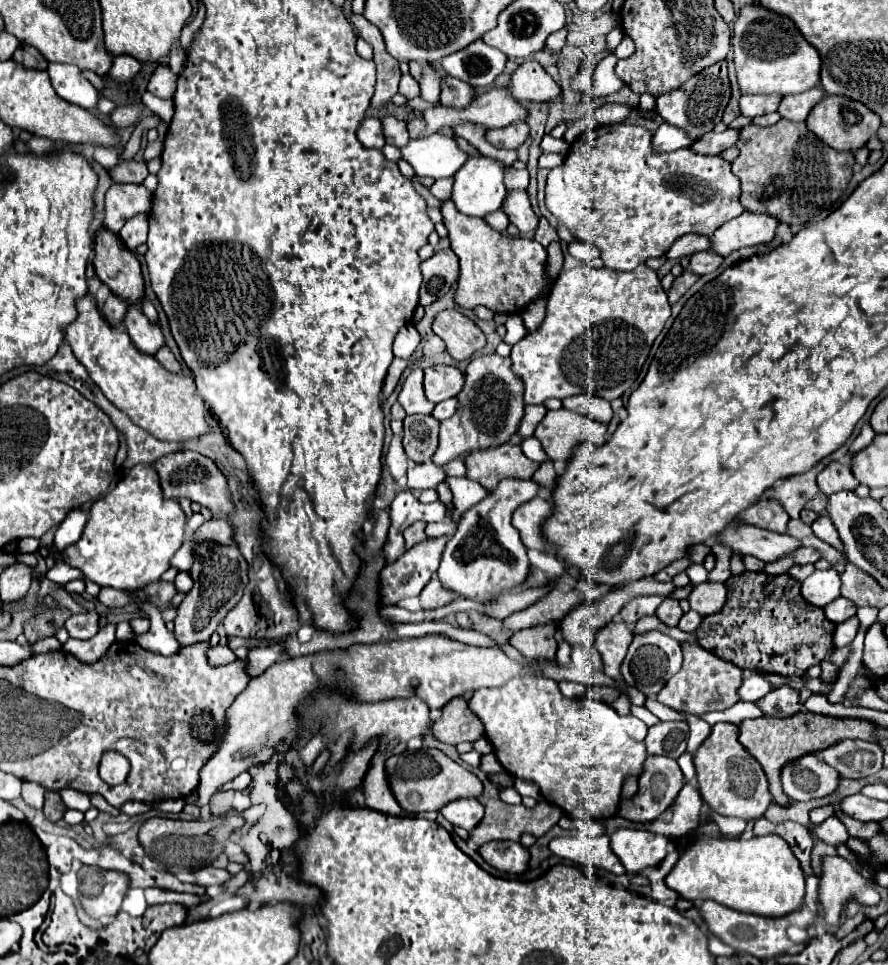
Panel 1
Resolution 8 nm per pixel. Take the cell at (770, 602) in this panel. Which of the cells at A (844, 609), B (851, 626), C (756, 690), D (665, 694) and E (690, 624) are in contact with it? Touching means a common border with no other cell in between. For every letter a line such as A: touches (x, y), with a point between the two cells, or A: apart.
A: touches (827, 618)
B: touches (832, 637)
C: touches (757, 671)
D: touches (719, 656)
E: touches (698, 625)

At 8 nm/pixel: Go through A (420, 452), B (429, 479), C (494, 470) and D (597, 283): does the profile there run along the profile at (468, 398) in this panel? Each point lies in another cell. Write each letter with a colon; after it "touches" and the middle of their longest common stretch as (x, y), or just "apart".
A: touches (438, 440)
B: touches (435, 463)
C: touches (488, 447)
D: touches (520, 380)

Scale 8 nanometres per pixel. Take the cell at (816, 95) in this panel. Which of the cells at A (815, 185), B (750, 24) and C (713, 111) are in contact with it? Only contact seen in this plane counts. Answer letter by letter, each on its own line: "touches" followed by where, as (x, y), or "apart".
A: touches (791, 120)
B: touches (801, 91)
C: apart

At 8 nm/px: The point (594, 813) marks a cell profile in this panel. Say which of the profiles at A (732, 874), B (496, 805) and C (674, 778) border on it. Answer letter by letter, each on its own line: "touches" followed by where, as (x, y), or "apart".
A: apart
B: touches (552, 803)
C: touches (642, 766)

